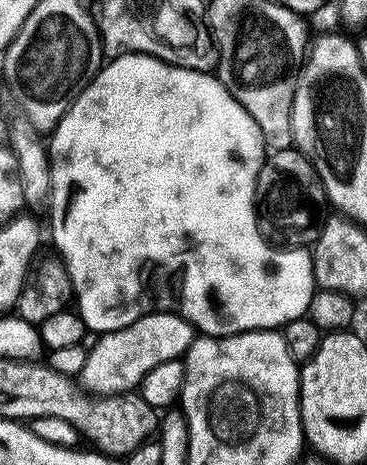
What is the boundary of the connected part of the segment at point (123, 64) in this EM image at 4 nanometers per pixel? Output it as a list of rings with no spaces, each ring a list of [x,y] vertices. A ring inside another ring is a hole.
[[[121,54],[109,59],[101,67],[100,74],[88,83],[84,93],[68,107],[68,113],[56,125],[50,139],[52,139],[52,145],[49,143],[46,149],[52,166],[52,191],[50,193],[50,205],[52,204],[52,240],[56,243],[57,250],[60,251],[58,253],[59,259],[62,261],[65,270],[68,271],[68,282],[72,287],[75,311],[79,312],[83,318],[84,327],[89,333],[96,332],[95,334],[103,334],[116,332],[130,326],[144,315],[150,315],[152,312],[173,312],[174,315],[187,319],[197,333],[206,336],[237,336],[240,332],[259,332],[271,329],[273,326],[283,326],[307,313],[308,305],[312,303],[312,293],[317,291],[318,288],[316,275],[312,273],[311,255],[297,254],[295,251],[285,250],[280,246],[271,248],[264,241],[264,236],[260,233],[260,224],[256,221],[256,183],[260,180],[260,171],[263,170],[264,164],[266,168],[264,135],[258,126],[258,122],[254,122],[252,115],[232,97],[230,90],[226,90],[226,86],[222,86],[222,82],[215,75],[206,72],[195,72],[189,68],[174,68],[170,64],[163,64],[161,60],[155,60],[152,56]]]

